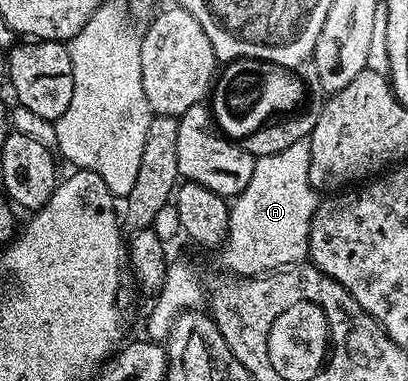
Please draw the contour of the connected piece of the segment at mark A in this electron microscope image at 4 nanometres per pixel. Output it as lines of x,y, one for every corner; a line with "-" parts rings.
309,140
292,143
276,155
264,155
254,162
252,179
240,196
230,205
230,230
225,245
221,246
222,261
231,274
239,277
257,277
263,273
285,269
307,260
310,251
310,224
312,215
318,210
319,194
308,183
310,162

